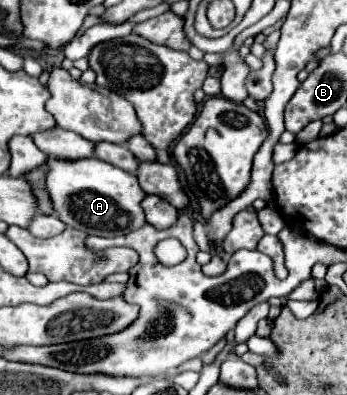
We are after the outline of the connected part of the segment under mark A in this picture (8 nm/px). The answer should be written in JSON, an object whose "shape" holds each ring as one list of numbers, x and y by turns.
{"shape":[[49,157,49,167,47,191,57,217,65,221,65,225,99,237,119,237,125,235,127,229,135,231,145,225,141,201,147,193,139,187,135,175,95,157,89,161,55,161,55,157]]}

